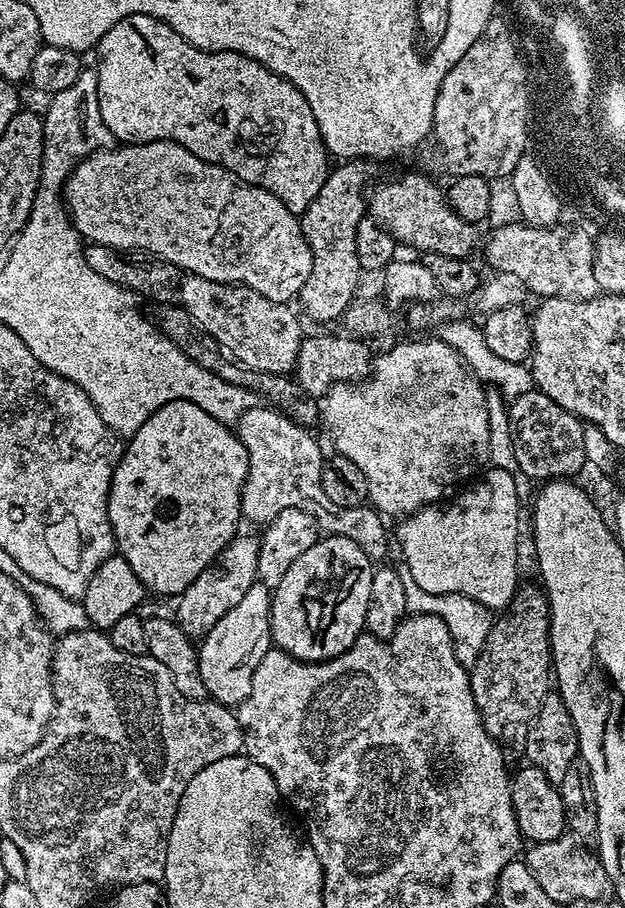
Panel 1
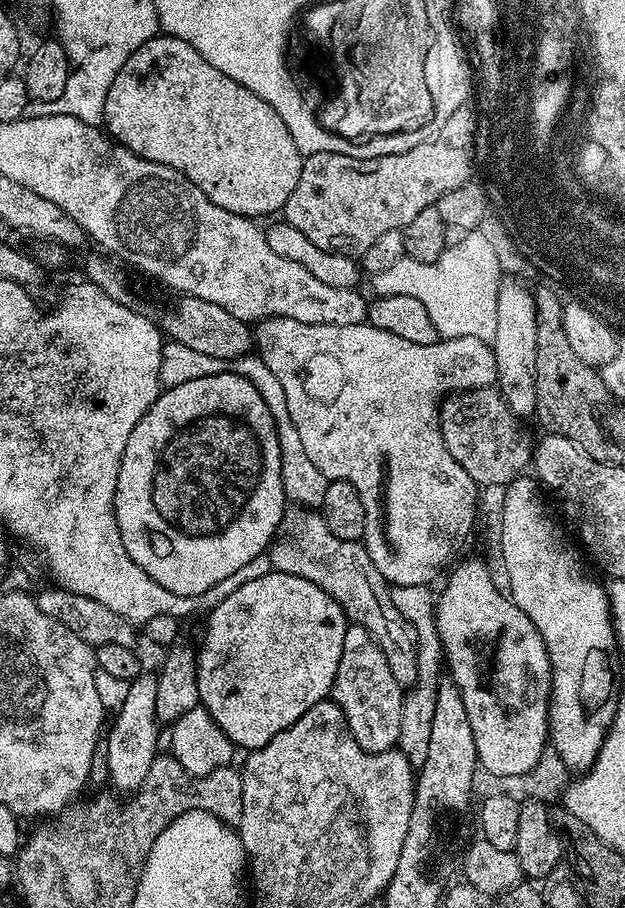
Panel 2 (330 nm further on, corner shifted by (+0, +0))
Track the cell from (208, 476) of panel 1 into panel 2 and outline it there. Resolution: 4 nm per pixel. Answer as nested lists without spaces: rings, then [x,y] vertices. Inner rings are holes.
[[[231,370],[218,374],[210,374],[206,378],[193,378],[191,382],[182,382],[182,386],[164,388],[160,397],[142,414],[138,426],[130,430],[130,438],[126,441],[126,450],[122,454],[122,466],[118,470],[118,486],[114,506],[116,507],[116,521],[122,534],[122,546],[126,546],[126,554],[134,558],[158,586],[170,590],[179,596],[201,596],[208,592],[218,582],[226,582],[230,574],[238,574],[246,562],[254,562],[254,558],[267,553],[273,536],[280,529],[280,523],[286,511],[286,493],[284,490],[284,475],[282,474],[282,454],[280,453],[280,439],[276,433],[276,423],[270,414],[270,406],[262,402],[262,394],[246,379]]]

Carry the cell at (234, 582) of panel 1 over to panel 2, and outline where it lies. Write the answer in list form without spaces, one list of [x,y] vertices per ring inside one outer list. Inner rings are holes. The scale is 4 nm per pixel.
[[[142,674],[131,681],[126,688],[126,702],[115,713],[116,721],[111,721],[106,732],[108,749],[103,749],[102,756],[108,759],[108,776],[112,784],[124,794],[135,794],[142,786],[146,774],[150,774],[150,766],[156,760],[158,749],[156,743],[160,740],[162,724],[156,718],[155,699],[158,693],[157,677]]]

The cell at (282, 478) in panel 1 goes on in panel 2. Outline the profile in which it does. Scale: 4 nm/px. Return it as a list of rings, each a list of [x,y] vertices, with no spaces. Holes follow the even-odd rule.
[[[292,507],[285,511],[280,529],[266,553],[273,569],[306,578],[306,582],[314,582],[314,586],[322,586],[322,590],[342,606],[351,623],[362,626],[371,634],[394,674],[394,682],[398,682],[401,689],[411,688],[418,674],[416,631],[394,602],[388,581],[378,574],[378,566],[370,562],[370,554],[361,541],[334,538],[319,511]]]

